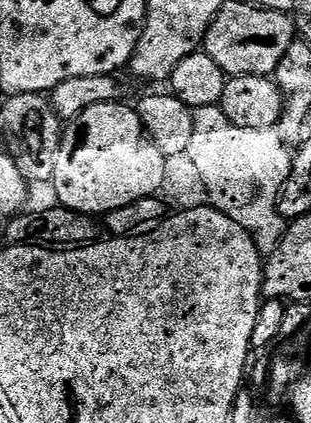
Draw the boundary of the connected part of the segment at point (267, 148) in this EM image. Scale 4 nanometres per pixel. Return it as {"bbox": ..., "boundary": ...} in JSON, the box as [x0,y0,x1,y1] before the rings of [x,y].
{"bbox":[188,104,292,255],"boundary":[[[221,104],[200,107],[194,110],[192,147],[188,156],[192,159],[192,163],[196,163],[200,179],[204,179],[209,204],[219,213],[228,215],[228,219],[240,223],[240,227],[247,229],[259,253],[263,255],[275,253],[288,228],[286,218],[282,217],[278,210],[278,200],[282,197],[283,187],[286,186],[292,160],[291,146],[282,141],[280,133],[274,129],[236,127],[236,123],[232,123],[228,115],[224,115]]]}

